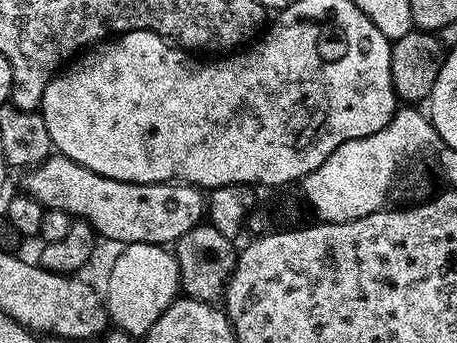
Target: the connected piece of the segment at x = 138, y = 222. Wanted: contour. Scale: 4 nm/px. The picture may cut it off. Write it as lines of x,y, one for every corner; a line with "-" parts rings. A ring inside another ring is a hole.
51,154
44,162
29,169
22,180
21,191
36,198
42,207
64,210
79,220
87,220
95,233
106,240
115,240
118,246
132,243
150,243
173,246
188,230
203,223
208,212
208,200
203,189
192,184
137,184
127,180
108,178
80,166
72,158

